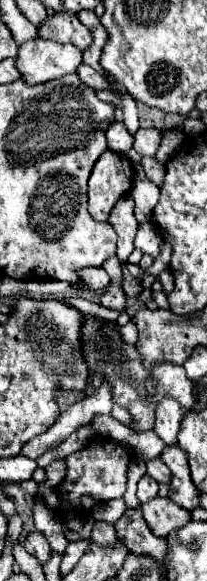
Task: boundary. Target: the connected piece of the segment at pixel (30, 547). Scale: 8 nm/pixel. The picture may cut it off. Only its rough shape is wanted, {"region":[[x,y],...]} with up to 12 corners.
{"region":[[39,530],[27,534],[25,550],[45,564],[51,546]]}

